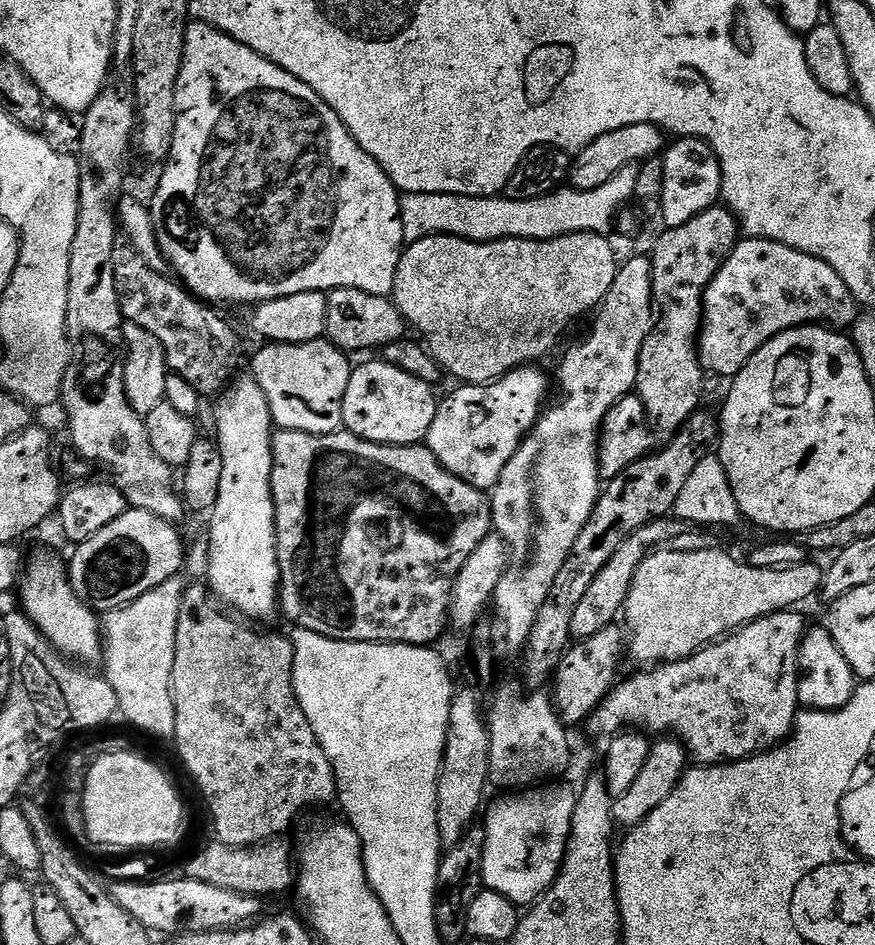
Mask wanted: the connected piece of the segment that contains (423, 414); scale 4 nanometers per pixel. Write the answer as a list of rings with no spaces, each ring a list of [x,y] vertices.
[[[383,358],[357,363],[342,402],[343,427],[375,444],[418,444],[427,437],[438,407],[433,385],[414,378]]]

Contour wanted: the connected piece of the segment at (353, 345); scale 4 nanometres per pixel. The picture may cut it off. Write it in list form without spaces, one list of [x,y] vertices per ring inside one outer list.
[[[334,288],[327,293],[326,326],[327,339],[337,348],[343,348],[349,354],[364,352],[367,348],[382,350],[395,340],[405,339],[406,321],[404,315],[396,309],[389,297],[375,296],[357,288]]]

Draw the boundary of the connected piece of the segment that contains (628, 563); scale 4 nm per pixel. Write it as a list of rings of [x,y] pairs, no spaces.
[[[675,518],[651,520],[646,526],[634,530],[634,534],[630,534],[630,538],[626,538],[626,542],[622,542],[622,546],[618,546],[618,550],[614,550],[610,562],[606,562],[606,566],[602,566],[602,570],[598,570],[598,578],[594,578],[594,582],[590,582],[590,590],[586,590],[582,602],[578,602],[572,623],[573,637],[576,640],[585,640],[590,638],[590,634],[596,634],[598,630],[612,625],[621,615],[626,598],[630,594],[632,575],[638,570],[641,562],[652,552],[671,545],[668,543],[678,539],[684,531],[686,531],[684,521]]]

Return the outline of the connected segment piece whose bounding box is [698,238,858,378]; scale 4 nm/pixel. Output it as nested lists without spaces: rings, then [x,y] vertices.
[[[744,238],[733,248],[704,292],[704,323],[698,341],[700,364],[705,373],[731,378],[739,374],[742,366],[746,366],[748,359],[763,344],[780,332],[802,328],[806,324],[852,326],[858,320],[856,312],[858,305],[846,282],[842,282],[840,275],[826,262],[773,240]]]

